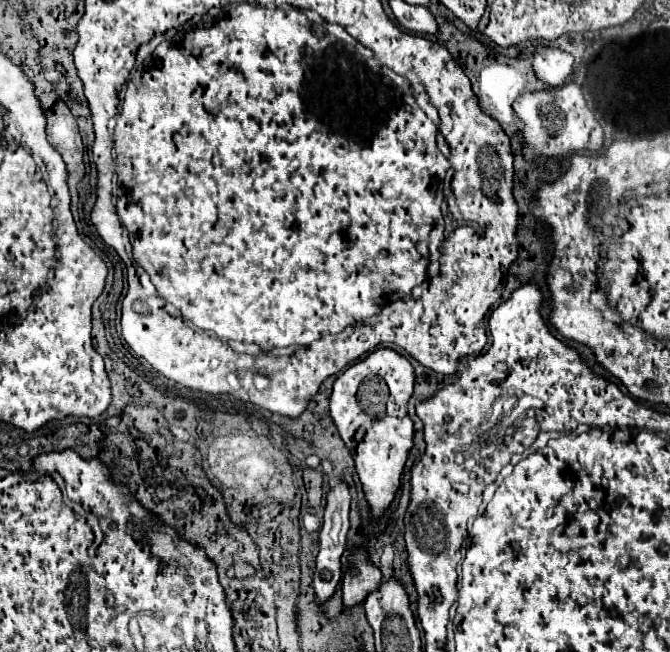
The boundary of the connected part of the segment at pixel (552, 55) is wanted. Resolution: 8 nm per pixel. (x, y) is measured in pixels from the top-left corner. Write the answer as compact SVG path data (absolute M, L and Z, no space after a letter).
M540 47L534 53L534 73L540 81L544 81L548 87L558 87L566 81L566 77L572 73L572 55L560 49L548 49Z

